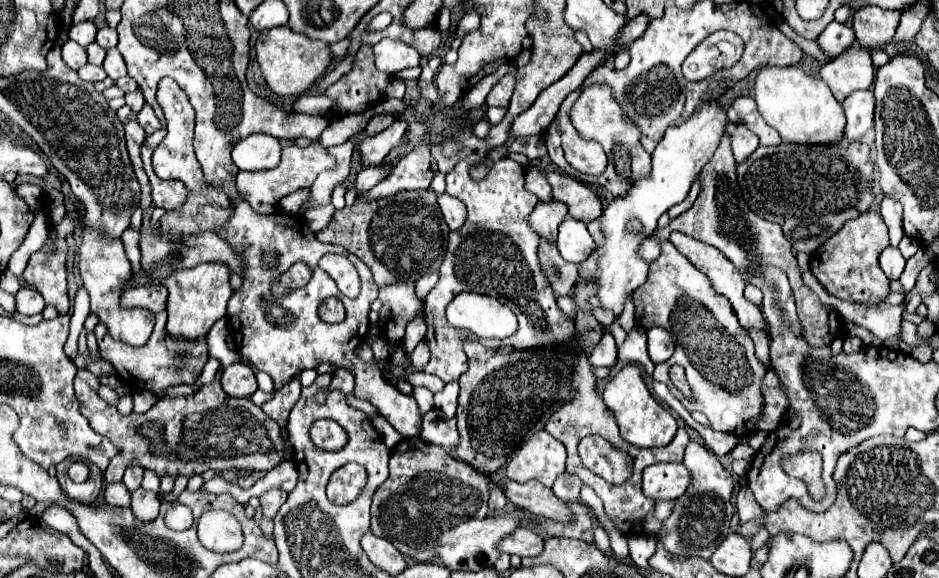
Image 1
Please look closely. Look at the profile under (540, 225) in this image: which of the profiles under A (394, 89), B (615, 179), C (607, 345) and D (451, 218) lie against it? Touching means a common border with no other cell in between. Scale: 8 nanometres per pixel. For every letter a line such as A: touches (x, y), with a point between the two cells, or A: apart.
A: apart
B: apart
C: apart
D: apart

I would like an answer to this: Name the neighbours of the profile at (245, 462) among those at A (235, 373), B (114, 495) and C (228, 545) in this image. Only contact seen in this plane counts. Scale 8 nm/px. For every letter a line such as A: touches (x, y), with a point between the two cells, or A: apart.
A: touches (230, 395)
B: touches (113, 481)
C: apart

